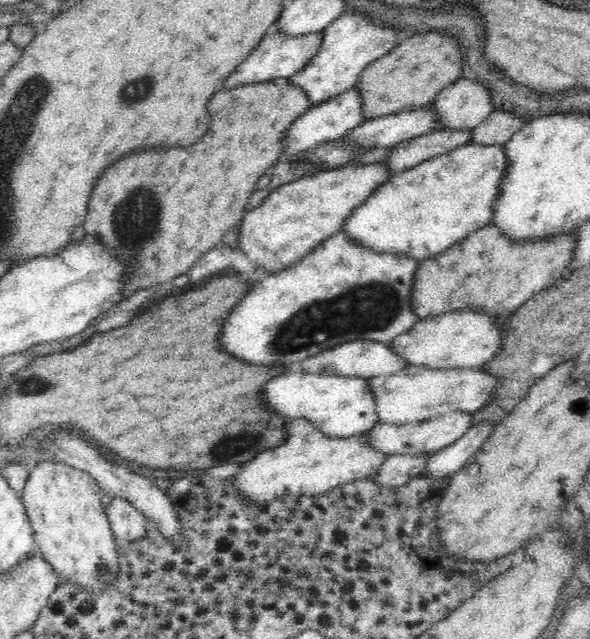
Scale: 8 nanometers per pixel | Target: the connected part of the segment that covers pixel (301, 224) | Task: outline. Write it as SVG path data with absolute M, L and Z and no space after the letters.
M382 163L349 164L340 170L305 175L284 184L272 190L258 207L243 214L238 225L238 244L262 273L281 271L308 255L317 244L342 232L346 217L384 186L392 175Z

